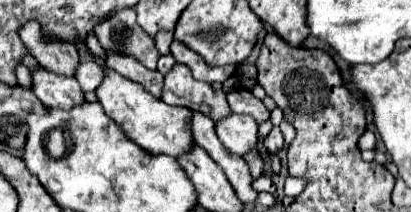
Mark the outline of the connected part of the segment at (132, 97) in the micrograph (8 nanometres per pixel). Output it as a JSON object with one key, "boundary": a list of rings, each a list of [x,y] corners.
{"boundary":[[[105,67],[105,81],[97,89],[97,97],[99,97],[99,103],[103,105],[105,113],[113,121],[117,121],[117,125],[121,125],[125,135],[131,141],[135,141],[135,145],[139,145],[143,151],[147,151],[151,155],[179,157],[181,153],[187,153],[189,149],[193,149],[195,141],[193,141],[191,129],[189,129],[189,121],[193,115],[191,109],[169,107],[163,101],[159,101],[157,97],[153,97],[151,93],[145,93],[145,89],[141,89],[141,85],[113,73],[113,69],[107,69],[107,67]]]}

